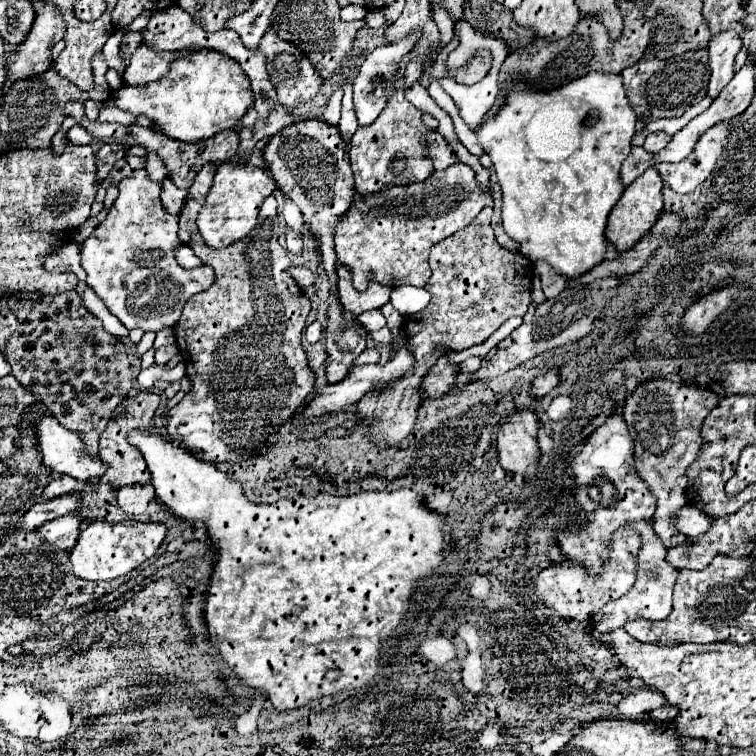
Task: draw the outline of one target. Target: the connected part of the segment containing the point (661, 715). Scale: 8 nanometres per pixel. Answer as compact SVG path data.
M666 704L666 706L660 706L660 708L656 708L656 710L652 710L650 712L650 718L654 720L654 722L670 722L670 720L674 720L676 716L678 716L678 708L676 706L672 706L672 704Z

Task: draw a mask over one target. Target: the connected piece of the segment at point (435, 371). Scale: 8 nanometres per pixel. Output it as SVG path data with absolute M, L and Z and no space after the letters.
M442 356L430 368L430 372L422 378L422 384L420 384L422 398L438 398L438 396L444 396L452 388L454 378L456 378L456 372L458 372L458 366L448 364L446 356Z

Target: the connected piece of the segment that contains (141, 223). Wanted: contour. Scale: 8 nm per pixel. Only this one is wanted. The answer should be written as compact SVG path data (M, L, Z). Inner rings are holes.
M134 170L134 174L118 184L120 196L110 208L106 220L92 232L92 236L80 246L82 268L88 272L86 284L98 294L106 308L128 328L142 328L144 332L158 332L166 326L174 326L182 314L184 302L208 288L214 280L214 272L208 266L184 270L176 262L176 250L182 244L178 238L178 216L166 212L160 200L160 184L152 182L146 170Z

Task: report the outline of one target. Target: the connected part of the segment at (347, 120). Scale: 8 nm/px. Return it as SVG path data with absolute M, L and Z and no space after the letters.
M346 80L344 86L344 98L342 98L342 118L340 118L340 132L344 134L342 138L346 140L346 146L350 146L350 138L354 136L356 128L358 128L358 122L356 122L356 114L354 114L354 106L352 106L352 84Z

